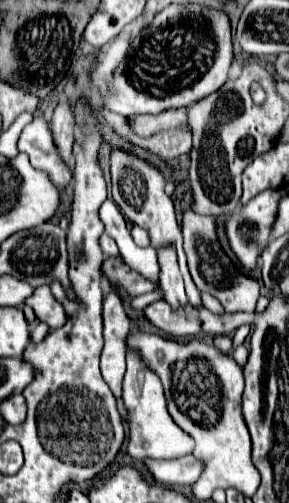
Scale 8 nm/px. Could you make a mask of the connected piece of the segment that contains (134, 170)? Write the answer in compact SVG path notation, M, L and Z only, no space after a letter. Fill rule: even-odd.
M113 151L113 155L111 155L111 181L113 181L113 199L119 205L121 213L131 223L137 223L139 227L143 227L149 233L151 247L153 249L175 247L177 259L179 259L179 267L181 267L181 275L183 275L183 281L185 281L185 291L187 291L189 303L193 307L203 307L201 293L195 287L195 283L193 283L193 279L191 279L191 275L187 271L185 253L183 253L183 245L181 245L181 227L179 227L179 223L175 219L173 201L165 193L165 179L163 179L161 171L157 171L155 167L151 167L143 159L137 159L137 157L133 157L133 155L125 153L125 151Z

